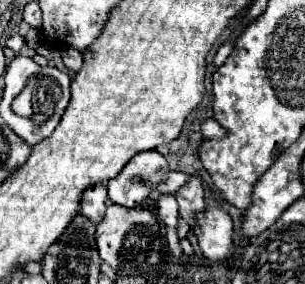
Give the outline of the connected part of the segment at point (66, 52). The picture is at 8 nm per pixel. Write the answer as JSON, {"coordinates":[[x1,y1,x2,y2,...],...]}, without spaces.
{"coordinates":[[63,49,61,57,63,57,65,67,69,67,69,69,73,69,73,71,79,71,81,65,83,65,83,55,81,55,77,49]]}

